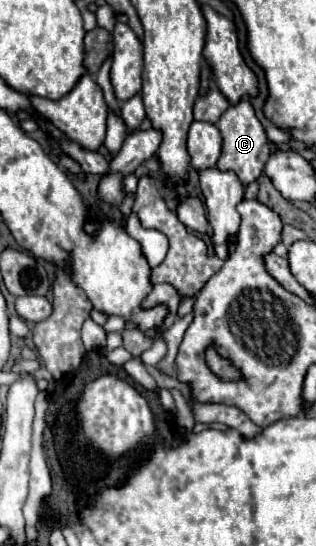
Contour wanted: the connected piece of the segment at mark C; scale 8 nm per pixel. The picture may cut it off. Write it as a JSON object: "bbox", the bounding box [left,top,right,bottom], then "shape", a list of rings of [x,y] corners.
{"bbox":[218,97,270,185],"shape":[[[242,97],[236,105],[230,105],[222,117],[218,119],[218,129],[222,133],[222,155],[218,159],[218,169],[230,169],[236,171],[236,175],[240,177],[240,181],[244,181],[244,185],[252,183],[254,179],[260,177],[264,163],[270,157],[270,147],[268,147],[268,139],[264,133],[262,123],[258,121],[248,97]]]}

